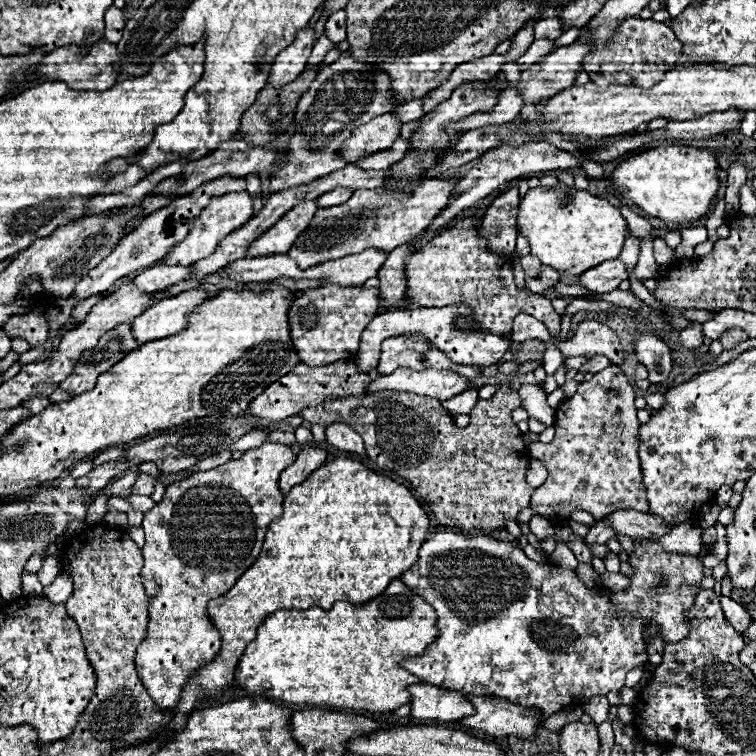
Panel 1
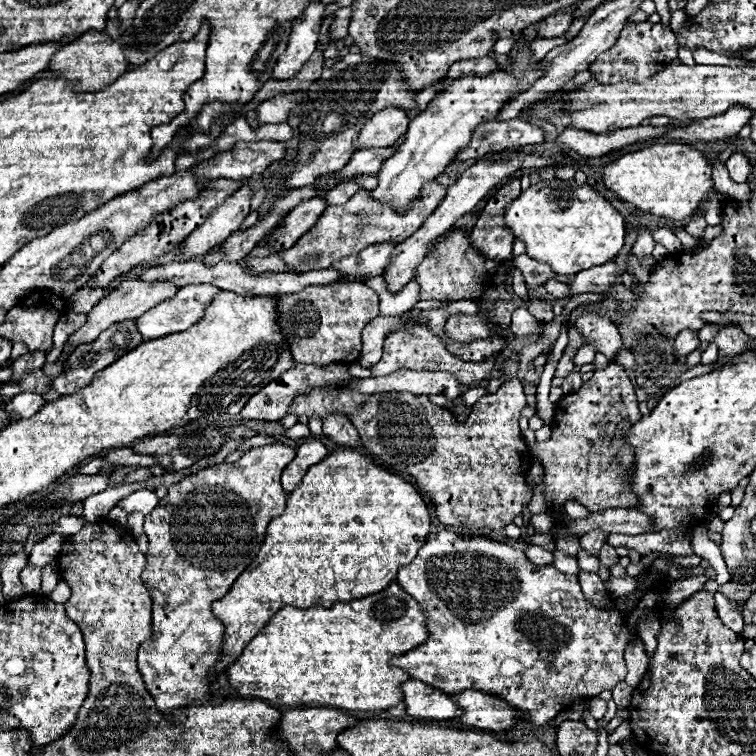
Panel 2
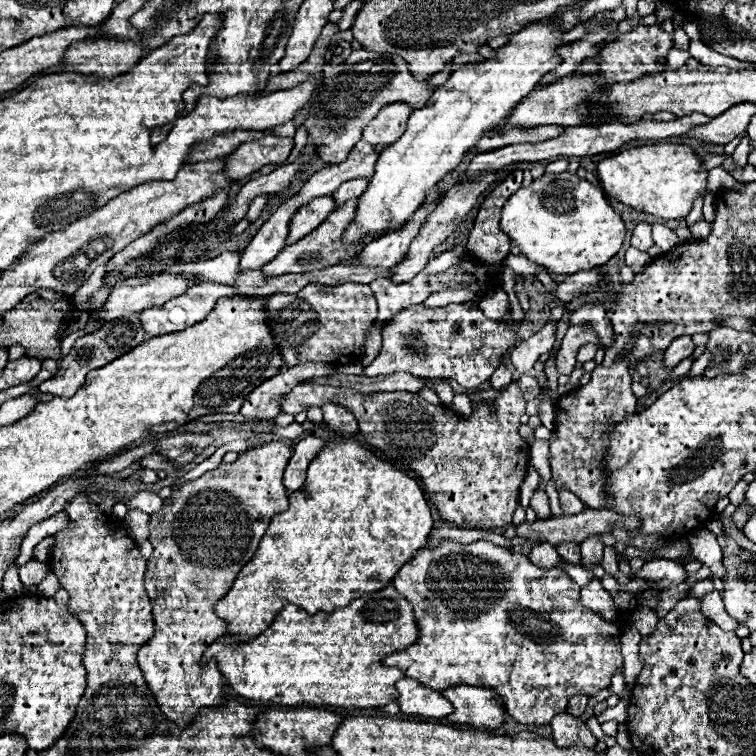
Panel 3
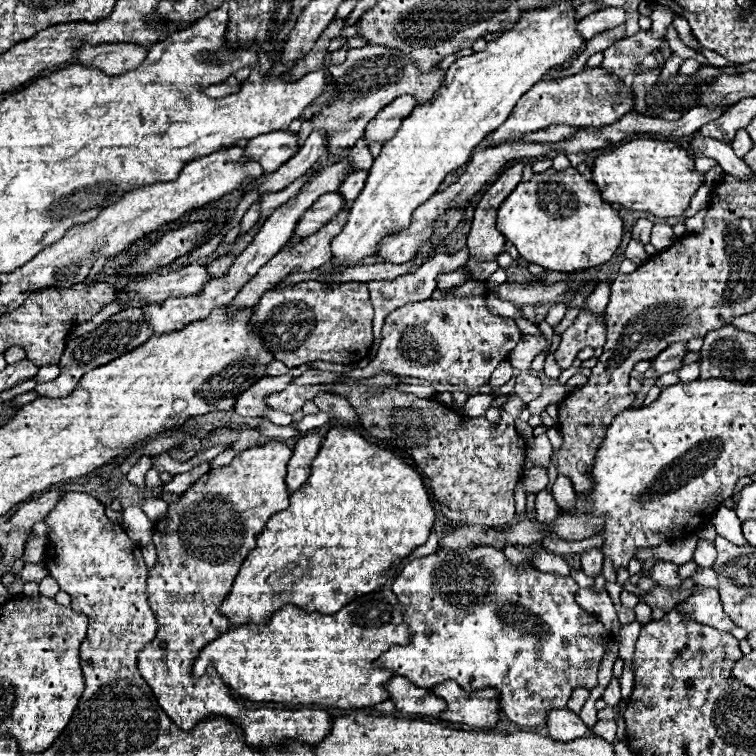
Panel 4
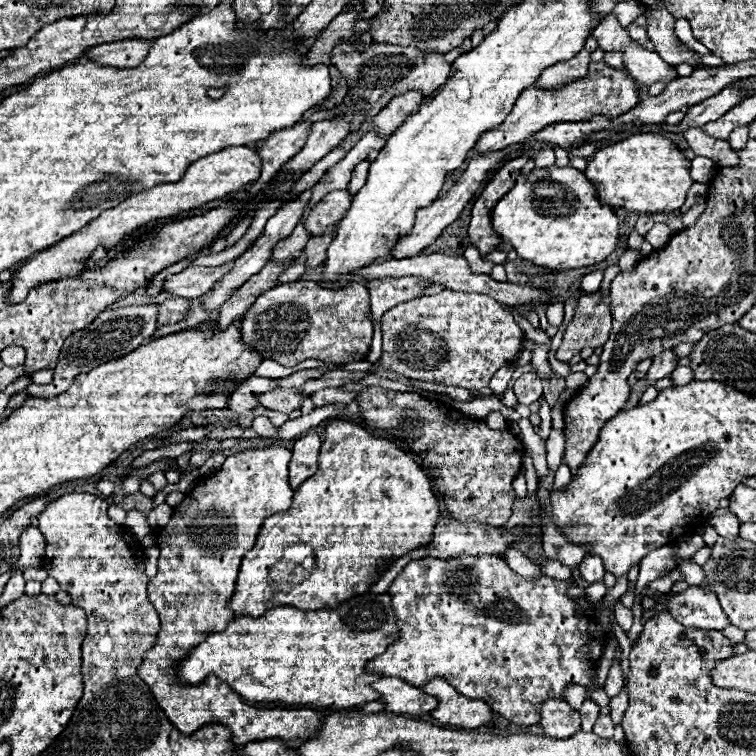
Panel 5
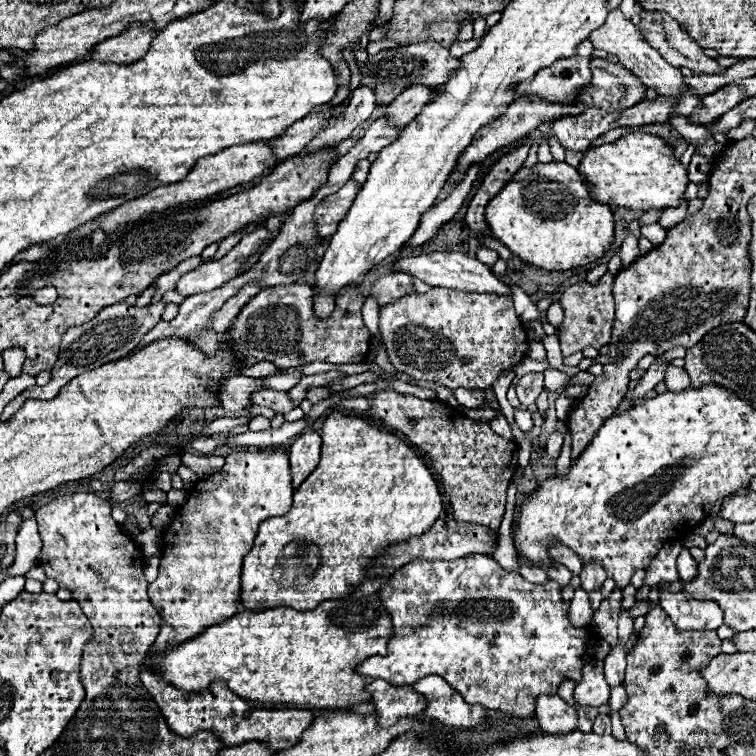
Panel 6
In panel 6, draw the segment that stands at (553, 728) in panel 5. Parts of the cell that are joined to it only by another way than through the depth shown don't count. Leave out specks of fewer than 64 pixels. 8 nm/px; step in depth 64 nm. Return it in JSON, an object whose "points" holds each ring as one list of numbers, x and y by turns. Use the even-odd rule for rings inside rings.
{"points":[[538,696,536,718,544,734,570,734,578,728,578,712,560,696]]}

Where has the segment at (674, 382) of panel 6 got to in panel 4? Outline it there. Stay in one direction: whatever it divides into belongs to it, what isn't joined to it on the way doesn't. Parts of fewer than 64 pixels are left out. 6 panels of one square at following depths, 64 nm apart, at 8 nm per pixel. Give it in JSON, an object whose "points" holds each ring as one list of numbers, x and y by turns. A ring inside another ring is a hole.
{"points":[[692,362,692,364,686,364,680,368,680,382,692,382,692,380,698,380,700,378,700,366,698,362]]}

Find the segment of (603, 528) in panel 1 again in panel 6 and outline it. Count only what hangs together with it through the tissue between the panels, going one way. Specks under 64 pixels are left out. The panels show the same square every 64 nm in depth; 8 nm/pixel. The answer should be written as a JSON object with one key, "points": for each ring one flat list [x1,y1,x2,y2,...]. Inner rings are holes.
{"points":[[586,564,586,566,582,566,580,580,582,580,582,588,586,592,598,590,606,580,606,572,604,572,604,568,600,568,600,564]]}

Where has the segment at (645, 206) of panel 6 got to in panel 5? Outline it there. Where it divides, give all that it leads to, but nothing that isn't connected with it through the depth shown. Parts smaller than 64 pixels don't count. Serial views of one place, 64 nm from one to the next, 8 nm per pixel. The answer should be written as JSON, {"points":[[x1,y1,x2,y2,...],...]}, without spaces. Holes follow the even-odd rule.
{"points":[[636,134,602,148,592,156,584,174,596,186,600,202,646,214,678,212,694,184,690,178,690,160,684,158,682,150,672,140,660,134]]}

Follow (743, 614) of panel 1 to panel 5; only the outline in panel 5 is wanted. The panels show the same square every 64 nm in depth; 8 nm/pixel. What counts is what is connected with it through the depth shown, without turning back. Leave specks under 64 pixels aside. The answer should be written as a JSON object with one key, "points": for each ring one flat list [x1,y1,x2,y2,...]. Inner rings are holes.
{"points":[[690,586,680,594,668,596,666,606,668,612,684,626,696,626,706,630,724,630,726,626,730,626,716,594,700,586]]}

